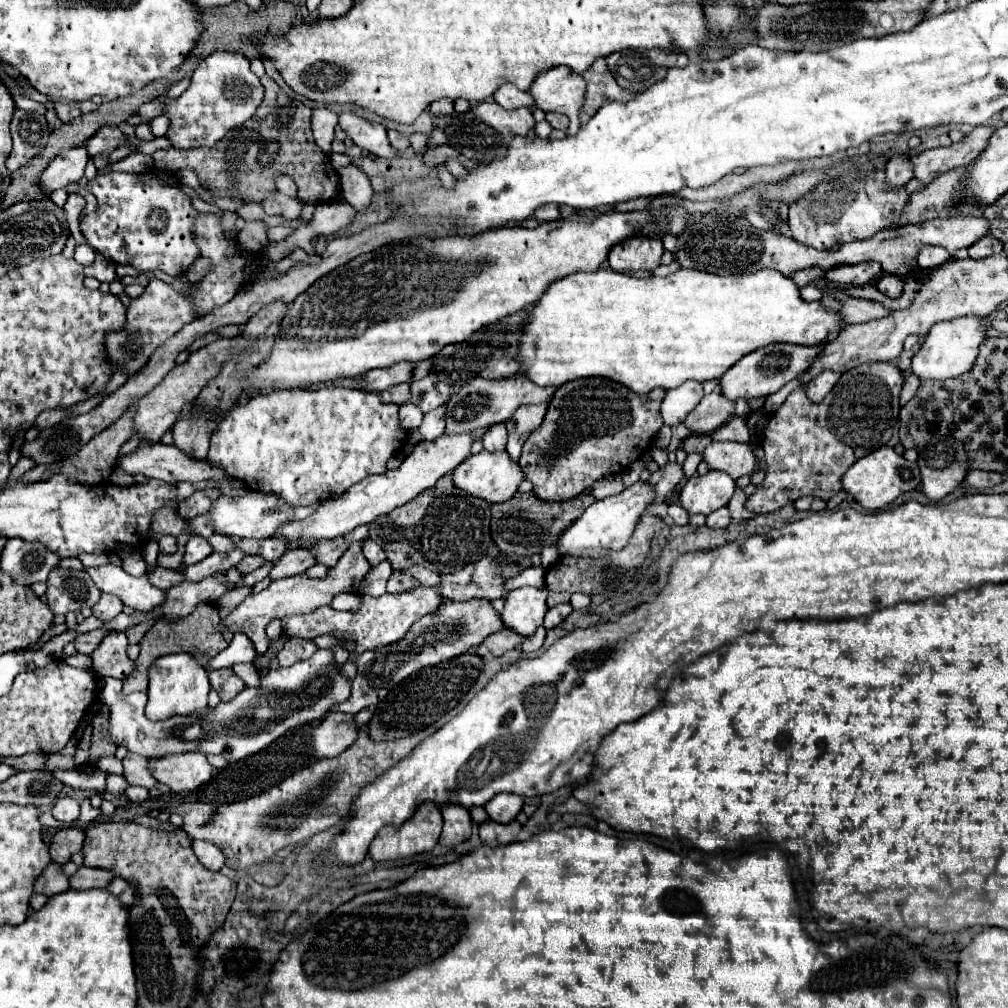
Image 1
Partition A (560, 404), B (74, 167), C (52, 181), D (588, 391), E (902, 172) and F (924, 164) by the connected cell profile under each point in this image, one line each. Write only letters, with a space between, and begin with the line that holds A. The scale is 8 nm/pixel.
A D
B C
E
F

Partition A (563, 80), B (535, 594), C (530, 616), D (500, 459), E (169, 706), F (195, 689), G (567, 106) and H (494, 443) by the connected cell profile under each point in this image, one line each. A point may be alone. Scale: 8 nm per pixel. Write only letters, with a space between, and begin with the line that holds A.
A G
B C
D
E F
H

